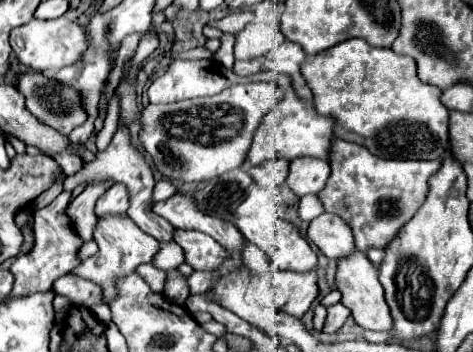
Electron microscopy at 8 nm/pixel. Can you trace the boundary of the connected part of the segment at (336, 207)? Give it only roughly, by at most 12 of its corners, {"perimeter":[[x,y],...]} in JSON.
{"perimeter":[[333,139],[319,199],[357,249],[387,247],[435,161],[381,159]]}

